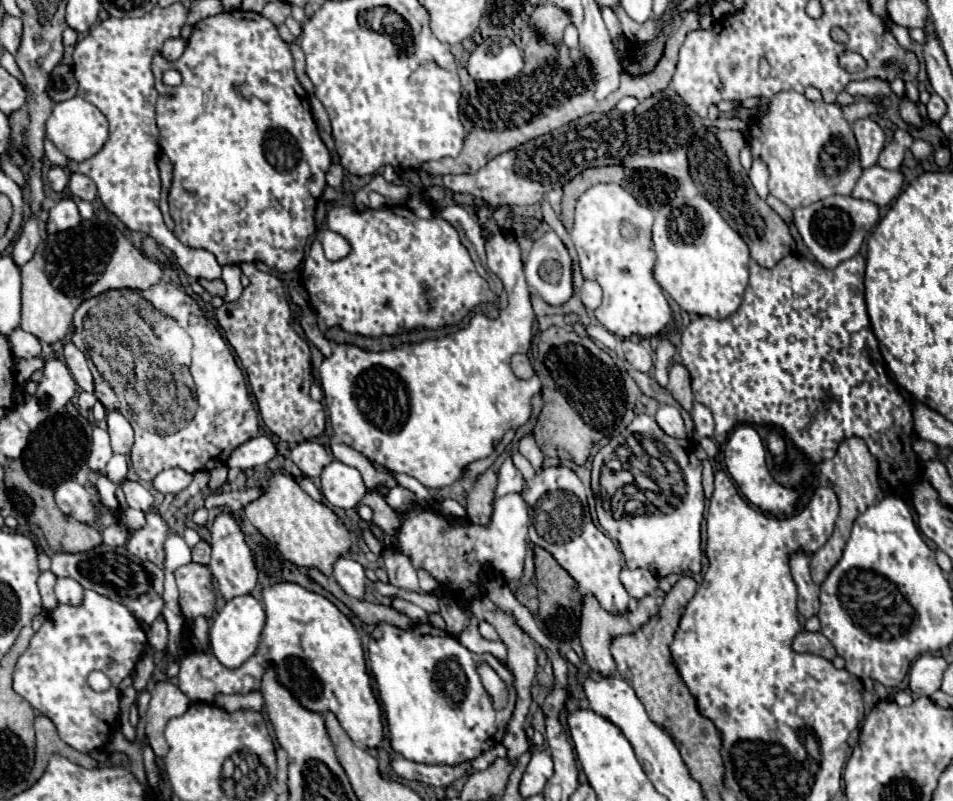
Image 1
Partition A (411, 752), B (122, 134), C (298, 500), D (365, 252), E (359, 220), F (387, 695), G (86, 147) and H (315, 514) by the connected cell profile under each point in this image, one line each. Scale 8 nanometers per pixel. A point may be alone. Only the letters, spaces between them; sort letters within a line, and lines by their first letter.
A F
B
C H
D E
G

